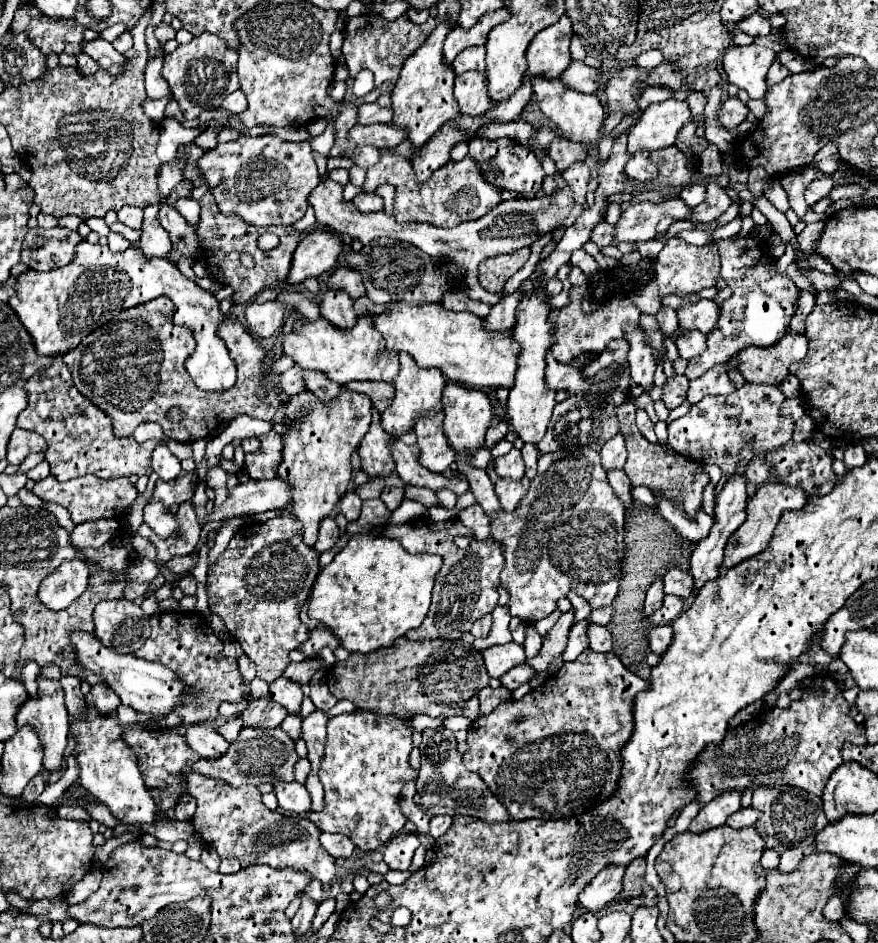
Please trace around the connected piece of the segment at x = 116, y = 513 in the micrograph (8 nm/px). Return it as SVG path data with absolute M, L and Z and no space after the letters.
M93 474L78 476L68 482L58 482L58 480L54 480L54 476L48 476L46 480L38 482L32 492L36 496L40 496L42 500L64 506L72 514L72 520L76 524L82 524L88 520L98 520L98 518L120 518L138 496L138 490L128 482L128 478L105 480Z

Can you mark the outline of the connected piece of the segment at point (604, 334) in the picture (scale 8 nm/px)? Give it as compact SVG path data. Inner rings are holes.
M572 266L568 272L568 280L574 284L570 290L572 302L566 308L554 310L550 314L550 322L556 326L556 344L552 346L552 356L562 364L570 364L570 360L574 360L574 356L578 356L580 352L586 352L586 350L602 352L610 340L622 338L624 324L638 324L638 318L640 318L638 308L632 304L632 300L628 296L616 296L612 302L600 304L600 308L594 314L584 314L582 300L584 300L588 278L584 276L584 272L578 266Z

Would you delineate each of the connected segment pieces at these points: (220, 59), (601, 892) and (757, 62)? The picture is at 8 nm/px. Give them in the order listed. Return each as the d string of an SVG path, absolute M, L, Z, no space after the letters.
M200 34L192 42L178 46L172 54L164 56L162 78L168 82L174 100L180 102L186 120L196 119L202 111L220 108L222 100L238 90L238 74L234 72L238 52L228 48L226 42L214 34Z
M606 864L602 872L584 888L578 904L586 908L588 912L600 910L606 904L614 902L618 894L622 892L622 878L624 878L626 866L620 864Z
M756 44L732 46L724 54L724 72L728 74L728 82L746 90L750 94L750 98L764 98L764 94L768 90L766 72L768 72L768 68L772 66L774 60L776 60L776 54L770 48L762 48L762 46L756 46Z

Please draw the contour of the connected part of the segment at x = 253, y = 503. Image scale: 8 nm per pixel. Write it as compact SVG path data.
M282 478L238 482L236 488L228 494L226 502L220 508L214 508L212 514L206 514L204 524L232 516L280 510L288 506L292 506L292 486Z

